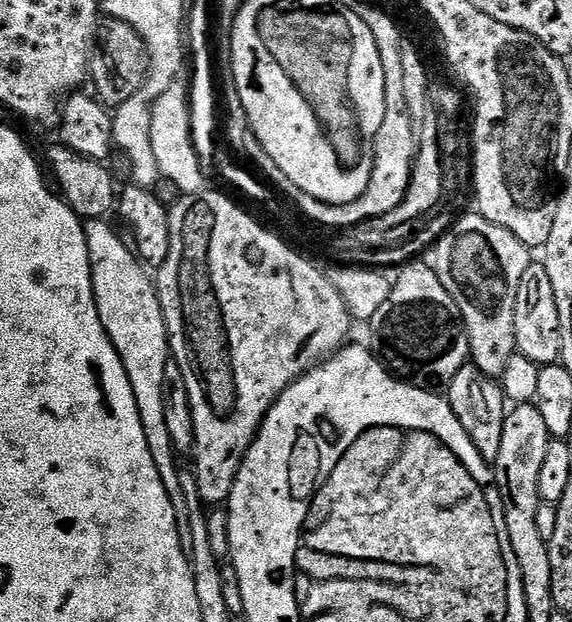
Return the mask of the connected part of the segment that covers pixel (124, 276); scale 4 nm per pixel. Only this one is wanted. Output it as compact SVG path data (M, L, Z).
M93 219L85 225L85 238L89 248L89 262L93 265L93 294L97 300L99 319L107 331L117 354L121 357L123 367L131 379L135 391L137 406L141 412L145 433L150 445L160 447L170 444L169 431L165 422L165 402L167 398L167 374L171 368L169 362L169 329L165 326L165 313L161 310L161 301L157 298L157 289L148 277L146 266L139 260L132 248L125 246L125 241L109 226L105 219Z

